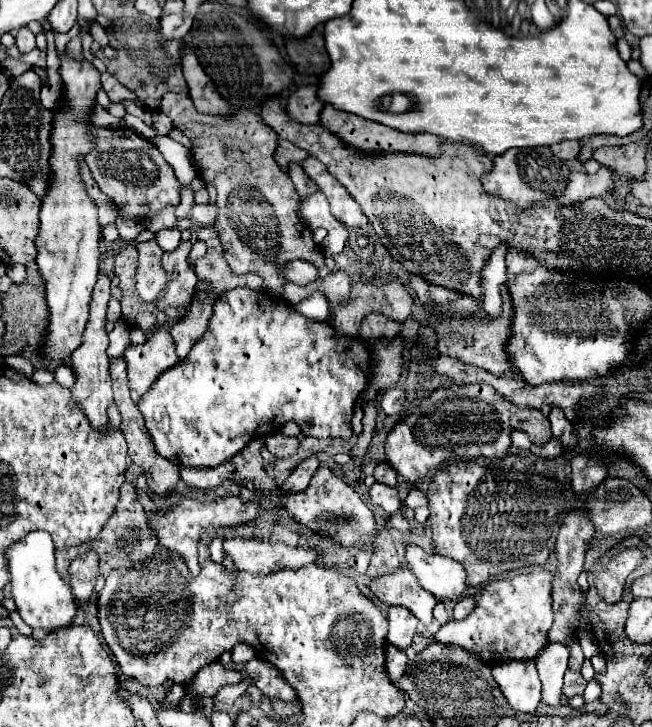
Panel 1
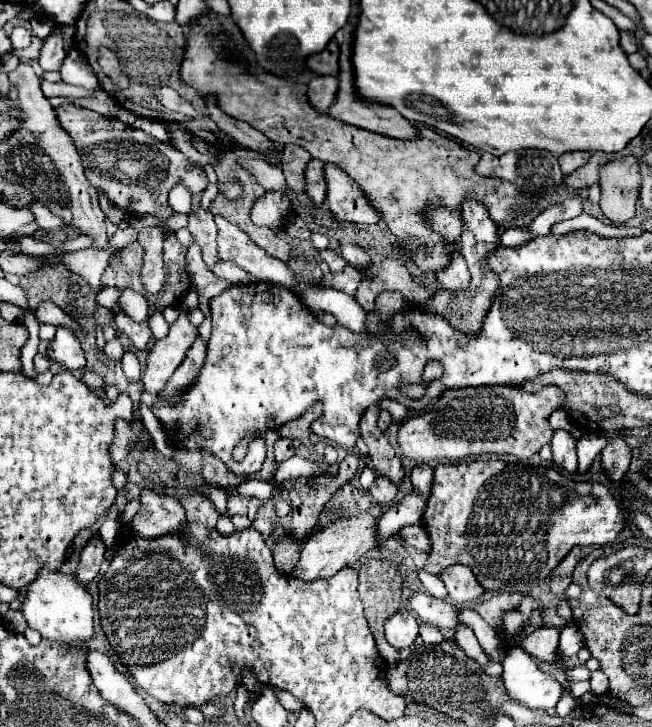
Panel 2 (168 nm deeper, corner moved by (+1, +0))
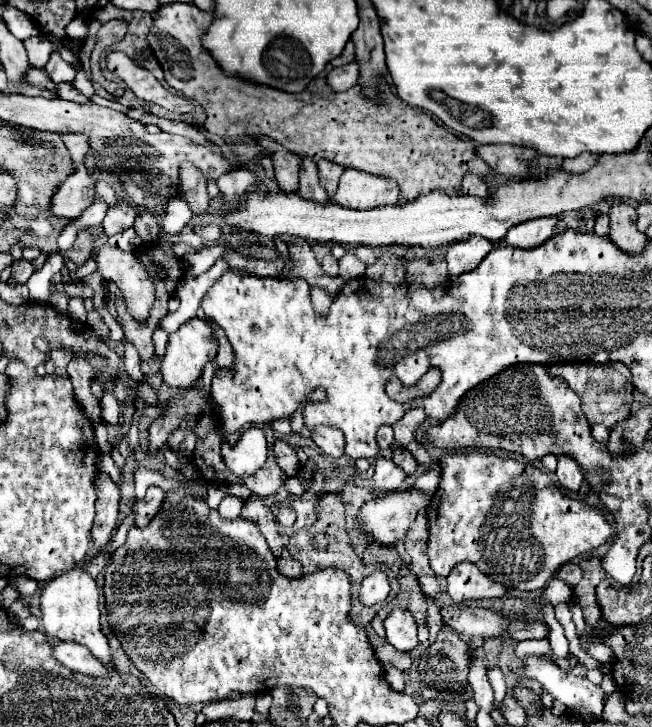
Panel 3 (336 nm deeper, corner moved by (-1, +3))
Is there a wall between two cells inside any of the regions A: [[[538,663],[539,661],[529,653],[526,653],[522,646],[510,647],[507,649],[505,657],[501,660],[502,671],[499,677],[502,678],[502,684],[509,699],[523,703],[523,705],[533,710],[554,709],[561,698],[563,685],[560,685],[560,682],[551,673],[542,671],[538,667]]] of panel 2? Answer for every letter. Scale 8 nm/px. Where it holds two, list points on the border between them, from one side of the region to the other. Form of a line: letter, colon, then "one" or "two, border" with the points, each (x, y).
A: one

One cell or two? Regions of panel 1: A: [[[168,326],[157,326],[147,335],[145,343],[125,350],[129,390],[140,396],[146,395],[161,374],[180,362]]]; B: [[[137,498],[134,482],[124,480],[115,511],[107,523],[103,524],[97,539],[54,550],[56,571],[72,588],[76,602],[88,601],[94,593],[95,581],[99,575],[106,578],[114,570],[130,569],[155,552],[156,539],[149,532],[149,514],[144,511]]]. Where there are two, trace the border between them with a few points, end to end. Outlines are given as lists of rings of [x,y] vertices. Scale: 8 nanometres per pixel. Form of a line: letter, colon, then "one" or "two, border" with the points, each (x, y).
A: one
B: two, border (100, 574), (98, 554), (92, 549), (86, 550), (69, 565), (68, 581)

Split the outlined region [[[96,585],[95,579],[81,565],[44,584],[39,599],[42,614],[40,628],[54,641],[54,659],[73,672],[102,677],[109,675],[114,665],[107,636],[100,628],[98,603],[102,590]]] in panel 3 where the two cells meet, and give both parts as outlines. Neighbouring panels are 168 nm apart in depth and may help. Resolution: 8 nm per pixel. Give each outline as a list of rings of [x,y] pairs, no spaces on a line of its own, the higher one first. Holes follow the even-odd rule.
[[[73,567],[69,572],[54,577],[42,586],[40,601],[40,628],[52,641],[71,641],[82,644],[92,653],[95,660],[109,668],[113,668],[110,646],[105,634],[100,628],[99,598],[102,590],[96,586],[95,579],[83,569]]]
[[[71,641],[52,642],[52,654],[54,659],[76,673],[102,677],[109,675],[112,670],[112,668],[101,664],[99,660],[95,660],[88,648]]]

